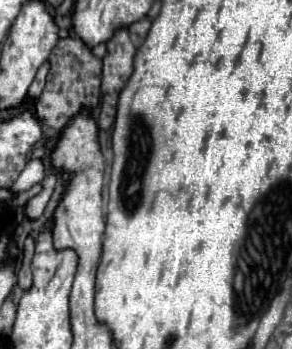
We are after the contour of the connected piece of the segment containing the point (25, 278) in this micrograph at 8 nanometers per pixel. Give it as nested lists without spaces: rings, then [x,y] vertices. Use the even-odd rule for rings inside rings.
[[[23,257],[23,265],[21,265],[17,277],[19,277],[17,285],[19,285],[21,289],[29,289],[29,287],[31,287],[31,283],[33,283],[33,275],[31,275],[31,267],[29,267],[29,259],[27,259],[27,257]]]

